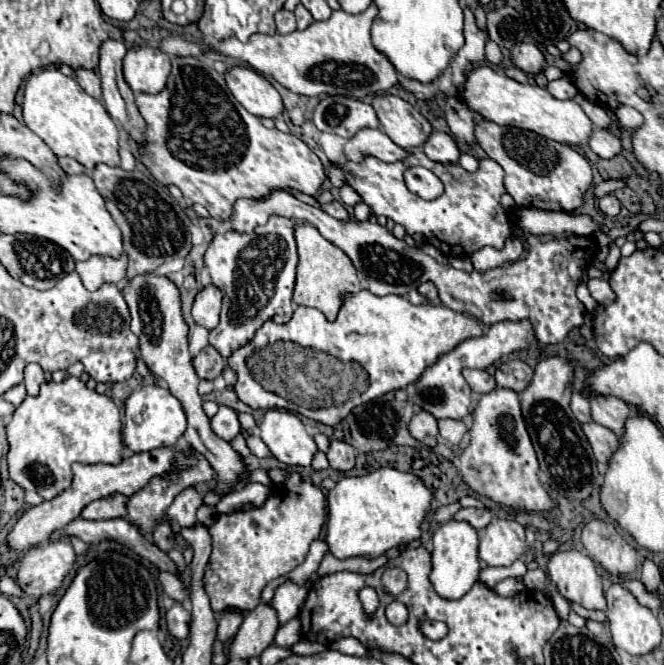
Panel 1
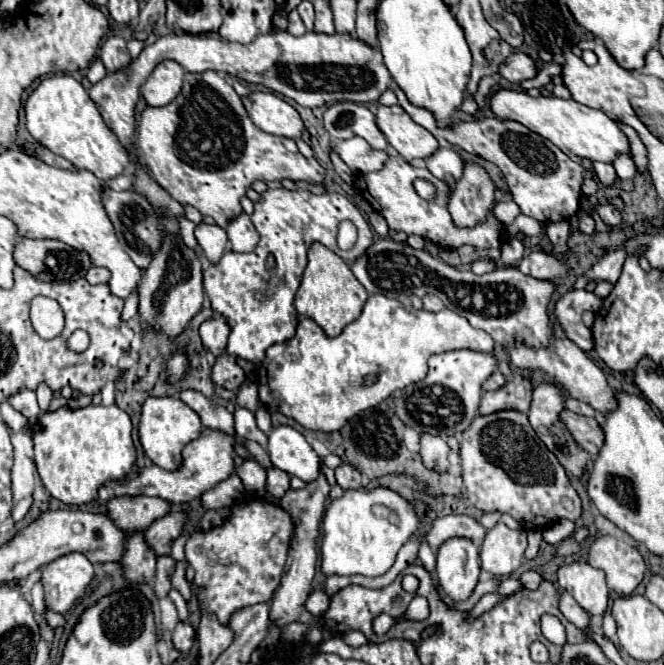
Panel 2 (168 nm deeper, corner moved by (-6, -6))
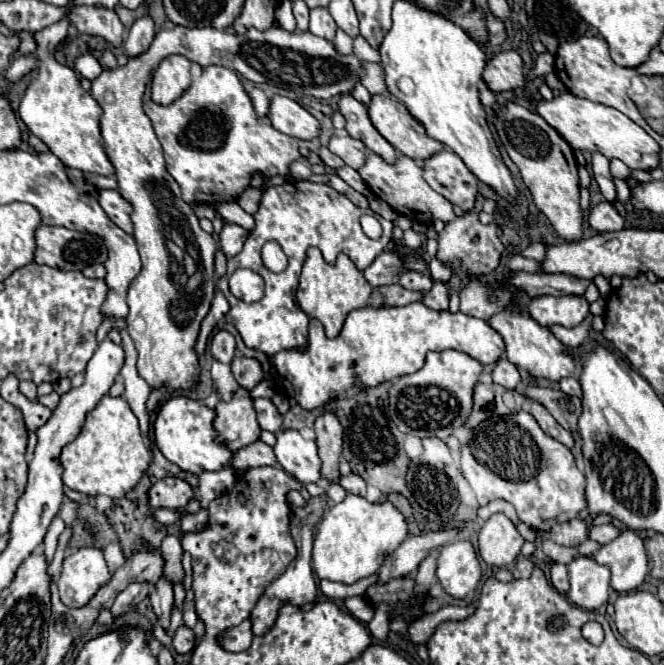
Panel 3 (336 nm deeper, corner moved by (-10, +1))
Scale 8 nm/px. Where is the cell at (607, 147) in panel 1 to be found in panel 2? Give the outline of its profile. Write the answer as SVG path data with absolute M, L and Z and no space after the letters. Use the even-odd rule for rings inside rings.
M594 163L594 173L604 187L612 187L616 181L616 171L610 163Z

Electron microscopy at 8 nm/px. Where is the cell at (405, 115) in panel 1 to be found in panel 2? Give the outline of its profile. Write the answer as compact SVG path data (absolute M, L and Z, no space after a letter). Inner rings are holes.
M378 107L376 125L384 133L386 141L406 159L426 159L438 149L438 141L430 131L420 127L410 119L410 115L400 107Z

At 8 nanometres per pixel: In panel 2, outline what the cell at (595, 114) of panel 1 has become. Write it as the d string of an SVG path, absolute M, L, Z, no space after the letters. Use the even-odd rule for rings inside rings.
M620 155L616 161L614 161L614 169L618 173L620 179L632 179L636 175L636 167L634 167L634 161L626 155Z

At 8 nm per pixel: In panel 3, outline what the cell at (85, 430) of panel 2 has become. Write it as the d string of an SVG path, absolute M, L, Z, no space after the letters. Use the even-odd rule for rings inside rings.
M104 396L98 406L94 410L90 410L86 414L84 426L80 430L80 434L76 436L74 442L66 444L60 452L60 466L62 466L62 482L76 490L82 492L86 496L108 496L108 498L122 498L130 488L136 486L136 482L142 478L142 474L146 472L152 456L142 440L140 434L140 426L138 426L138 418L134 416L134 412L130 412L130 406L126 404L126 400L122 398L112 398L112 396Z

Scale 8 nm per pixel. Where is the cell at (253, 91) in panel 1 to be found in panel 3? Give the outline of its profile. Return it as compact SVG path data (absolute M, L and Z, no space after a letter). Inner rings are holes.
M280 94L270 98L268 120L276 130L300 140L316 138L320 132L318 120L306 108L302 108L296 100Z

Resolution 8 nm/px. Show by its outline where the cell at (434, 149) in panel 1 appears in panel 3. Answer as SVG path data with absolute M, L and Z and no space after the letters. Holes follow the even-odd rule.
M440 150L434 156L430 156L428 160L424 160L424 180L438 194L442 194L452 204L458 204L462 210L470 210L474 206L474 200L476 200L476 194L478 194L478 178L466 168L466 164L462 162L462 158L456 152Z

